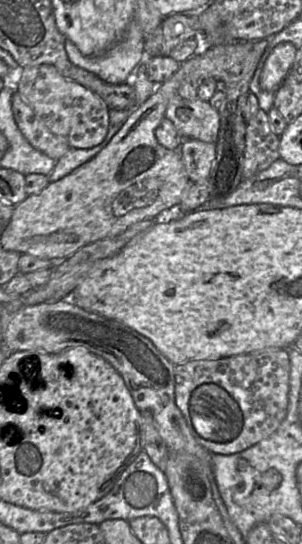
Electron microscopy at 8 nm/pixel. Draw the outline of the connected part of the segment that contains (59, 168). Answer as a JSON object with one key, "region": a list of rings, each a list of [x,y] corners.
{"region":[[[119,124],[110,126],[105,139],[97,146],[89,149],[72,148],[67,154],[56,160],[53,171],[48,175],[49,182],[60,180],[93,158],[110,142],[113,136],[120,130],[121,126]]]}

